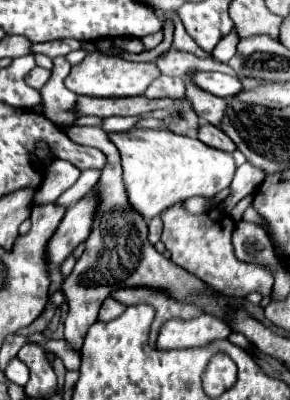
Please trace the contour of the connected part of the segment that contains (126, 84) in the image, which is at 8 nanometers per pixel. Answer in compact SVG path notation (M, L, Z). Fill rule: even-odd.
M87 53L87 57L79 65L71 67L71 73L65 79L65 87L77 95L87 97L133 97L143 95L151 81L155 81L159 75L161 73L155 63L131 63L115 55Z

